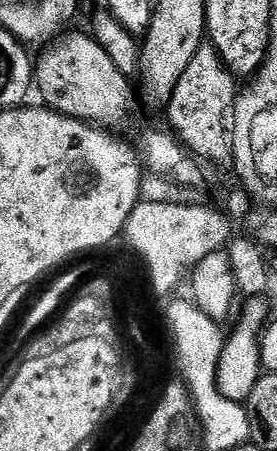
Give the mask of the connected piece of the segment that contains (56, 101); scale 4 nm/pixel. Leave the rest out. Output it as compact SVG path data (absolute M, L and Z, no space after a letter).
M91 33L68 34L57 37L51 43L52 51L44 54L34 62L34 86L44 99L45 107L54 109L60 114L65 114L71 118L79 118L81 122L95 124L101 128L116 128L124 122L124 117L128 114L128 105L132 102L132 86L130 78L124 75L114 66L114 61L104 48L100 47Z

